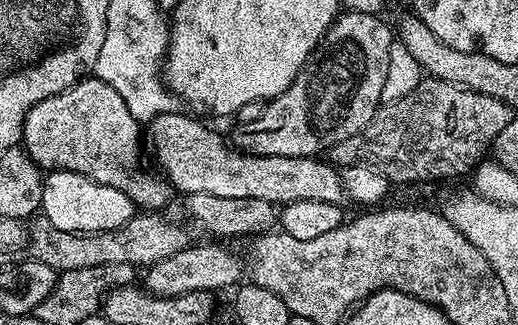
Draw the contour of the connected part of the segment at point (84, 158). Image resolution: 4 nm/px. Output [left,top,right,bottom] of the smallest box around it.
[22,74,173,210]

